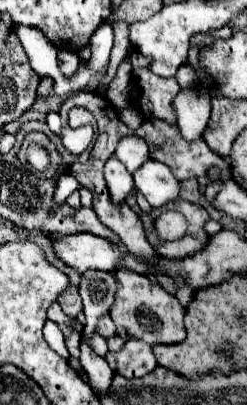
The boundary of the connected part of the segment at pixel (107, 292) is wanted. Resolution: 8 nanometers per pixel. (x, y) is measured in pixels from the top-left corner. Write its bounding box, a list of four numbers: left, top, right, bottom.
[80,270,116,340]

